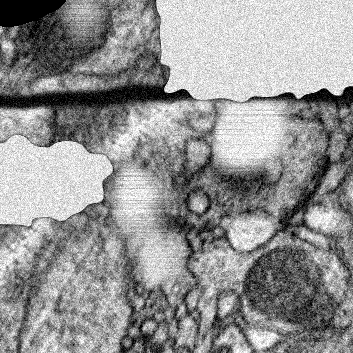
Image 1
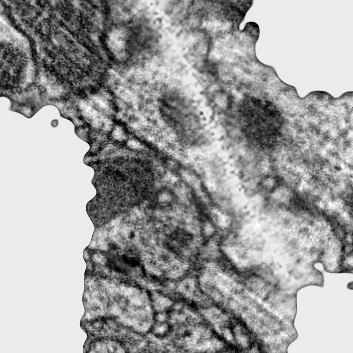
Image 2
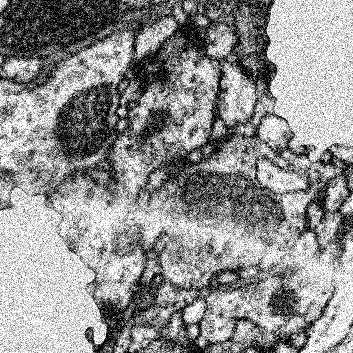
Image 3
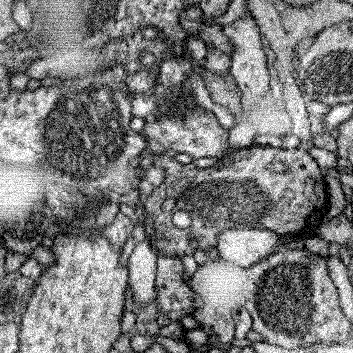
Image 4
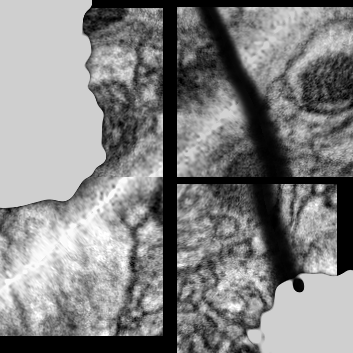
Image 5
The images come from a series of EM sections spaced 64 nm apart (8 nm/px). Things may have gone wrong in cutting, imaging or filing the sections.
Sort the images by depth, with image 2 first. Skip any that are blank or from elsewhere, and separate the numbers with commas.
2, 3, 5, 4, 1

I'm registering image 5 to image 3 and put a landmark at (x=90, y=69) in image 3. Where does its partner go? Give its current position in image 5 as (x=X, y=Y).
(x=98, y=67)

